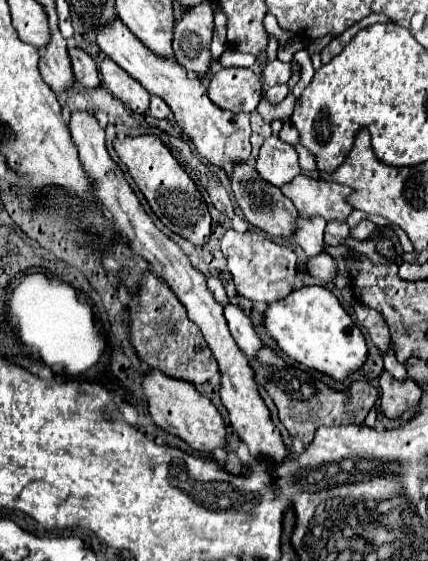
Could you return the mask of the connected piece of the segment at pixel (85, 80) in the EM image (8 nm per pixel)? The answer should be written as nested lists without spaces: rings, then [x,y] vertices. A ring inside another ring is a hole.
[[[69,44],[69,52],[71,52],[71,66],[75,72],[75,78],[85,88],[99,88],[101,82],[99,82],[99,72],[93,58],[85,54],[81,48],[77,48],[75,44]]]

